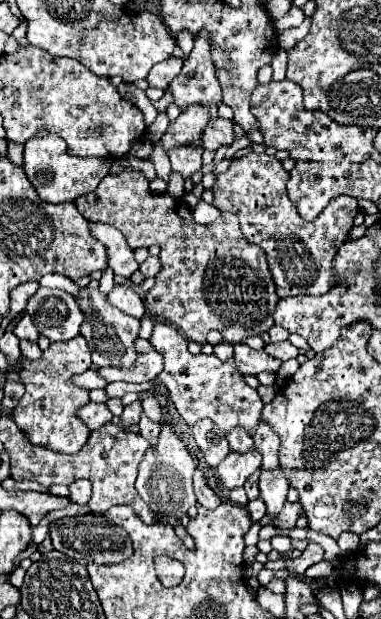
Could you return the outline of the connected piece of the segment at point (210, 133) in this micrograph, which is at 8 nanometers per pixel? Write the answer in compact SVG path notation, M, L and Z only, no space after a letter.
M216 119L210 121L204 129L204 149L208 151L218 151L220 147L230 147L234 143L234 129L232 129L232 121L228 119Z

